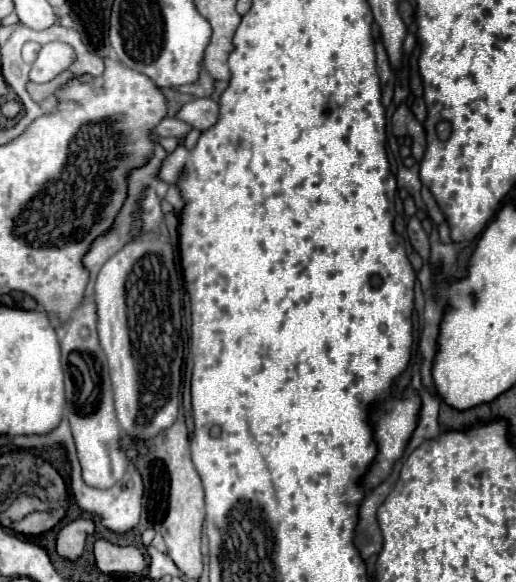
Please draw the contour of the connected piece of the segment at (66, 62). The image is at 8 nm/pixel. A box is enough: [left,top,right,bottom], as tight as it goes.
[28,41,74,83]

